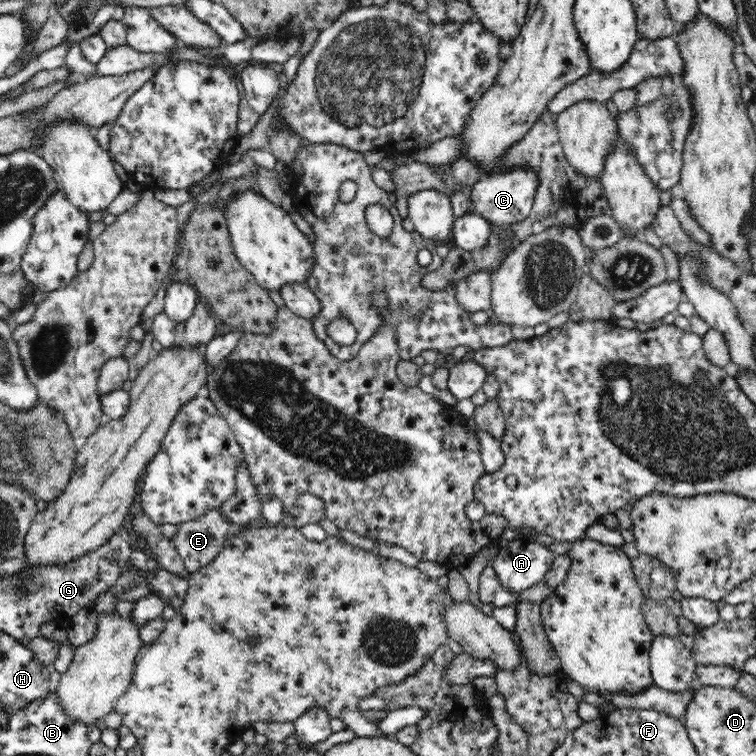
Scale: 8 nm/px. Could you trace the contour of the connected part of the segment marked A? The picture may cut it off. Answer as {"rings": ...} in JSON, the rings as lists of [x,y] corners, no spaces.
{"rings":[[[522,536],[504,543],[491,564],[502,587],[520,594],[544,581],[554,557],[548,547]]]}

